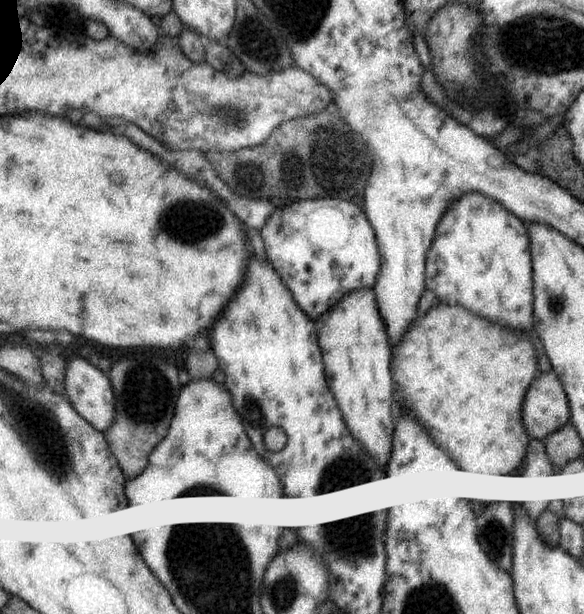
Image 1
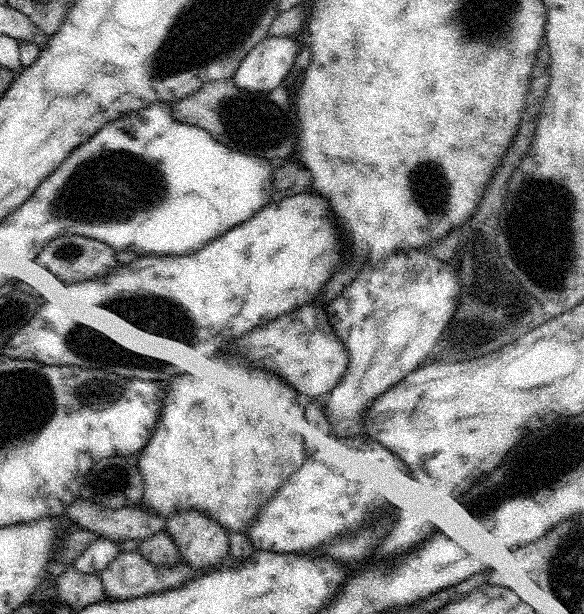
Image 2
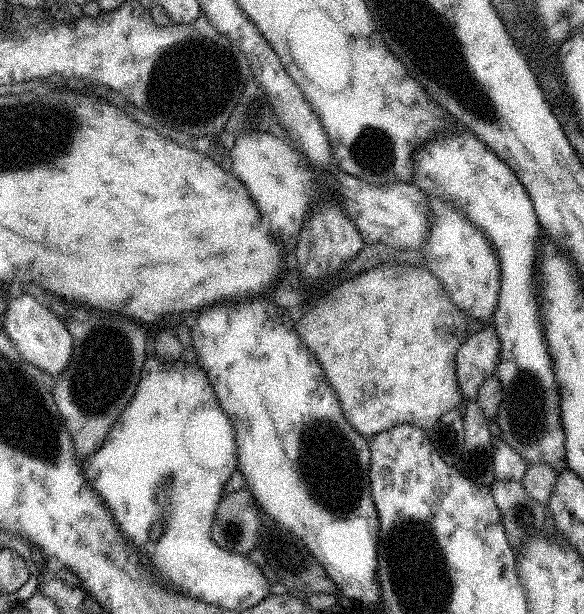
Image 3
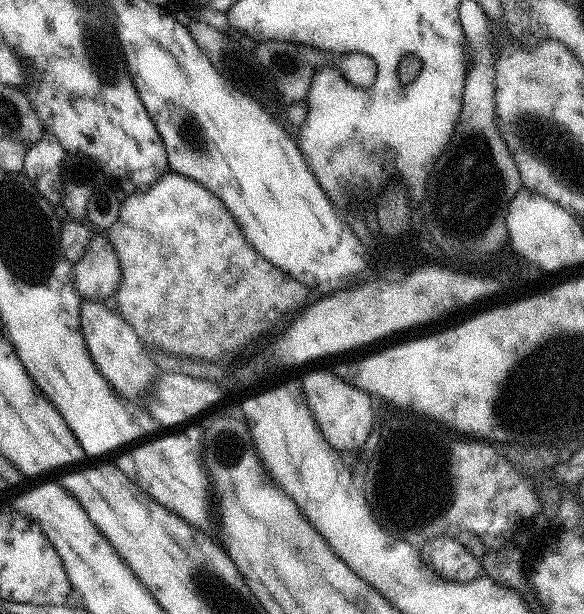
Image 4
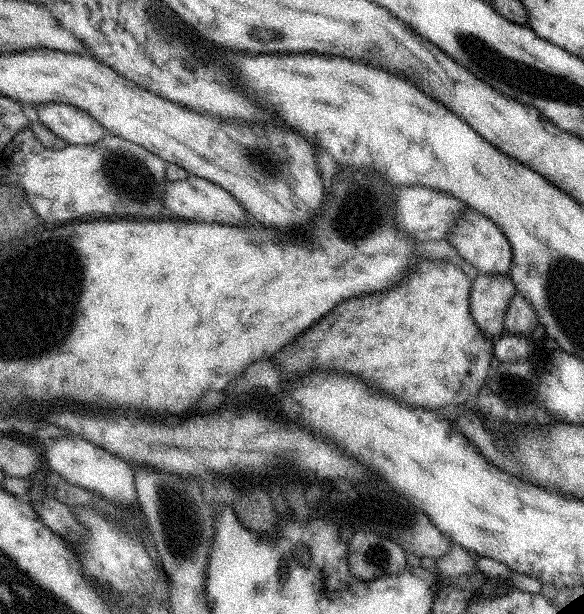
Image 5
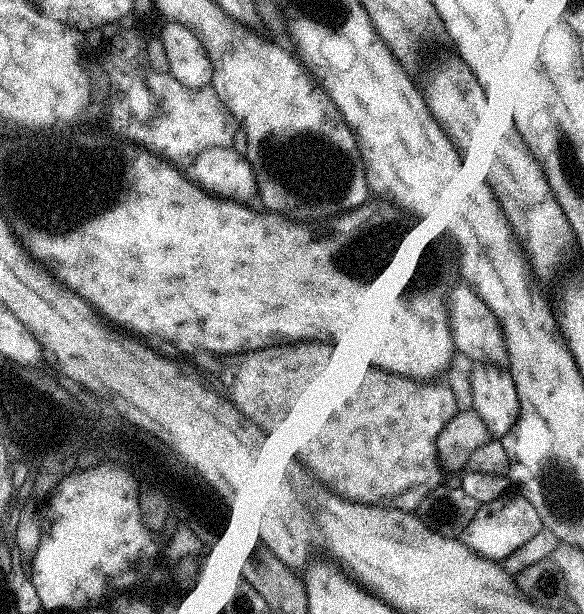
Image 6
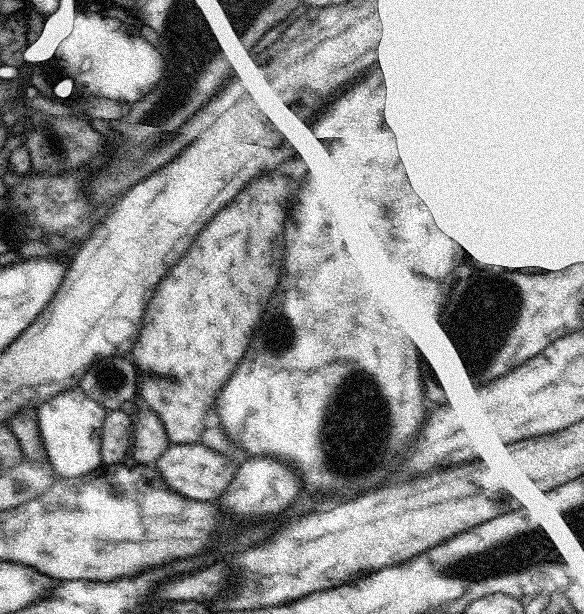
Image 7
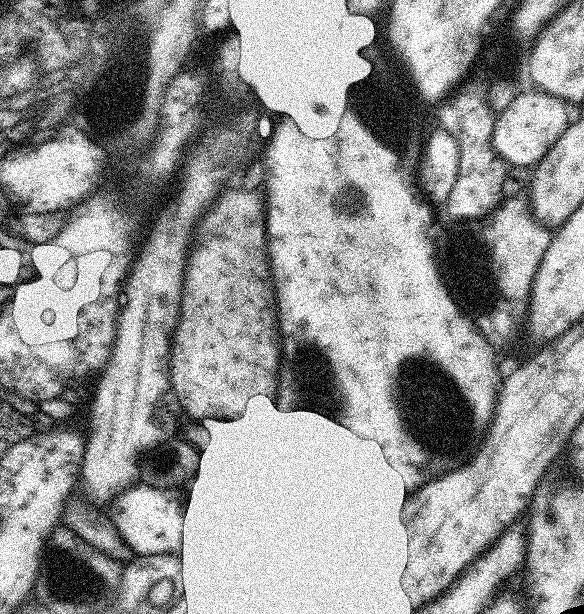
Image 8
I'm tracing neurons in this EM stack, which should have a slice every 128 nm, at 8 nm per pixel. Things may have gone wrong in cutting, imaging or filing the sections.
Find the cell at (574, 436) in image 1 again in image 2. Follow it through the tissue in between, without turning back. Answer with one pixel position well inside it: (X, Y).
(158, 551)

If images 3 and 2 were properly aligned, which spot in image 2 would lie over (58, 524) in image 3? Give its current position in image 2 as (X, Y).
(90, 61)

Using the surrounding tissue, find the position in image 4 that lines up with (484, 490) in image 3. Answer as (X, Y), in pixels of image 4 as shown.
(54, 149)

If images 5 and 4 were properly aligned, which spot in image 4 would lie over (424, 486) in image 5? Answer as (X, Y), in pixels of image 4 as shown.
(220, 102)

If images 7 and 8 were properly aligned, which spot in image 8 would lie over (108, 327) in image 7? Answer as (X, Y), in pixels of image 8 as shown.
(153, 422)

